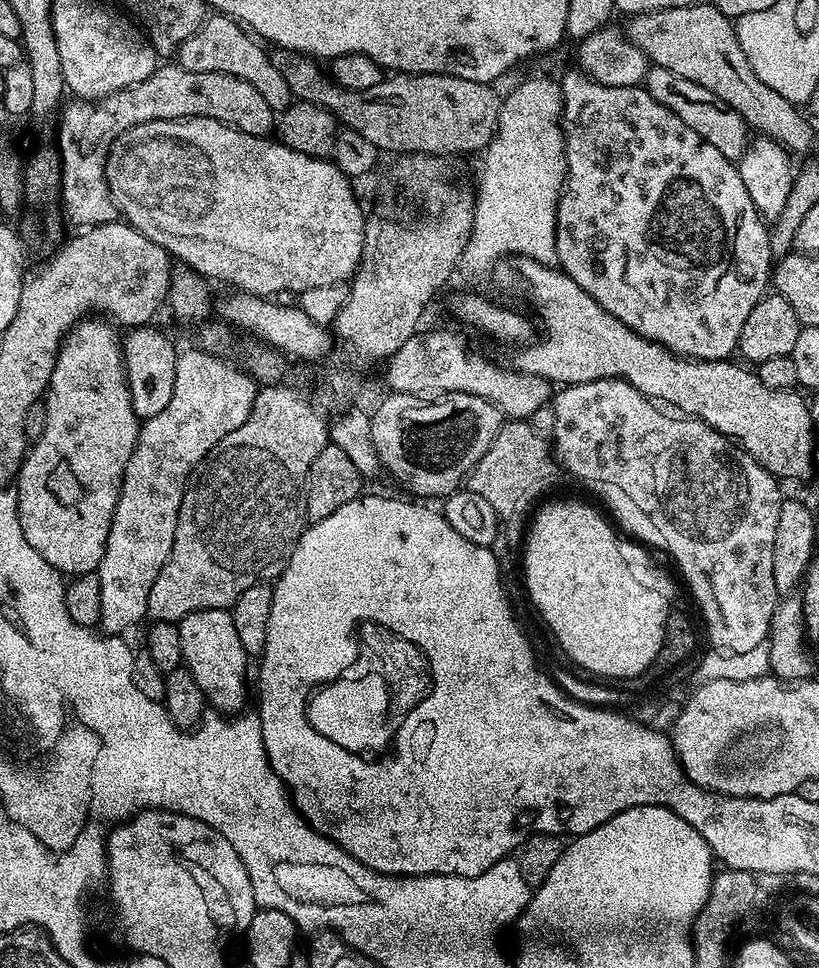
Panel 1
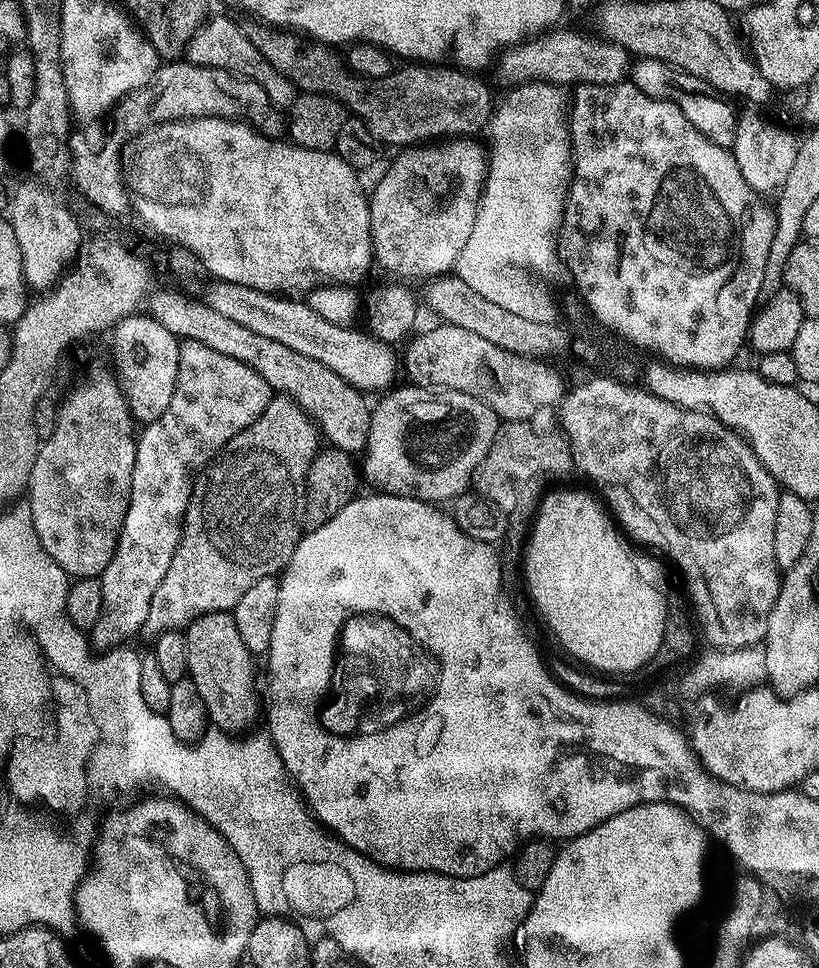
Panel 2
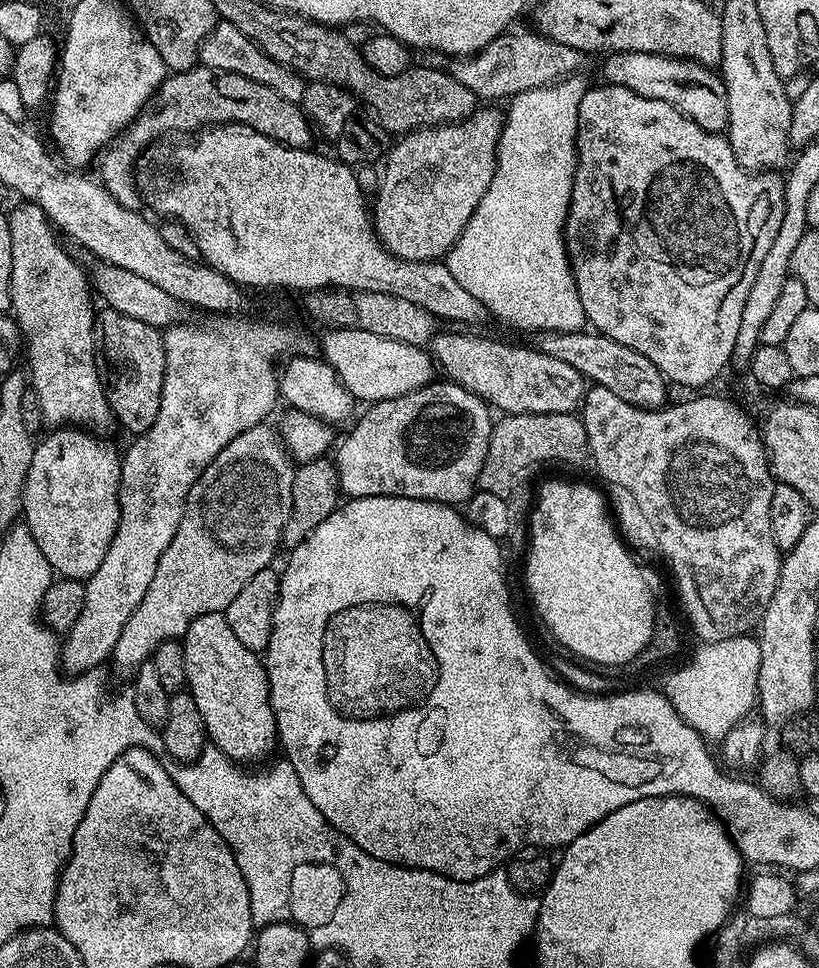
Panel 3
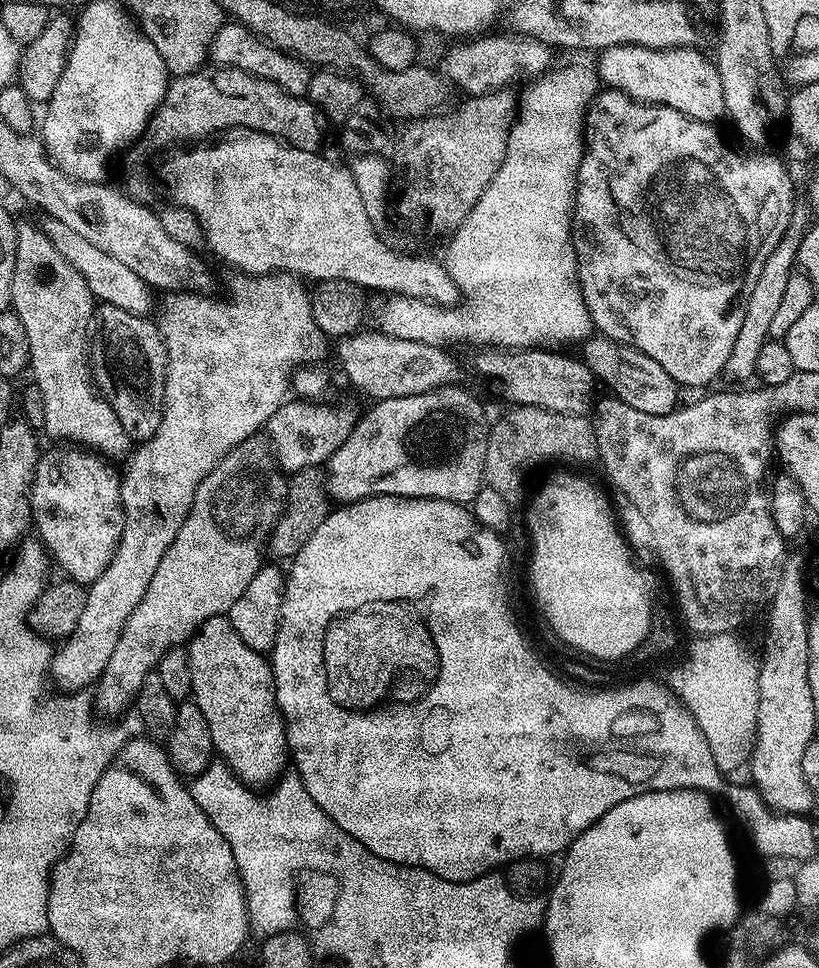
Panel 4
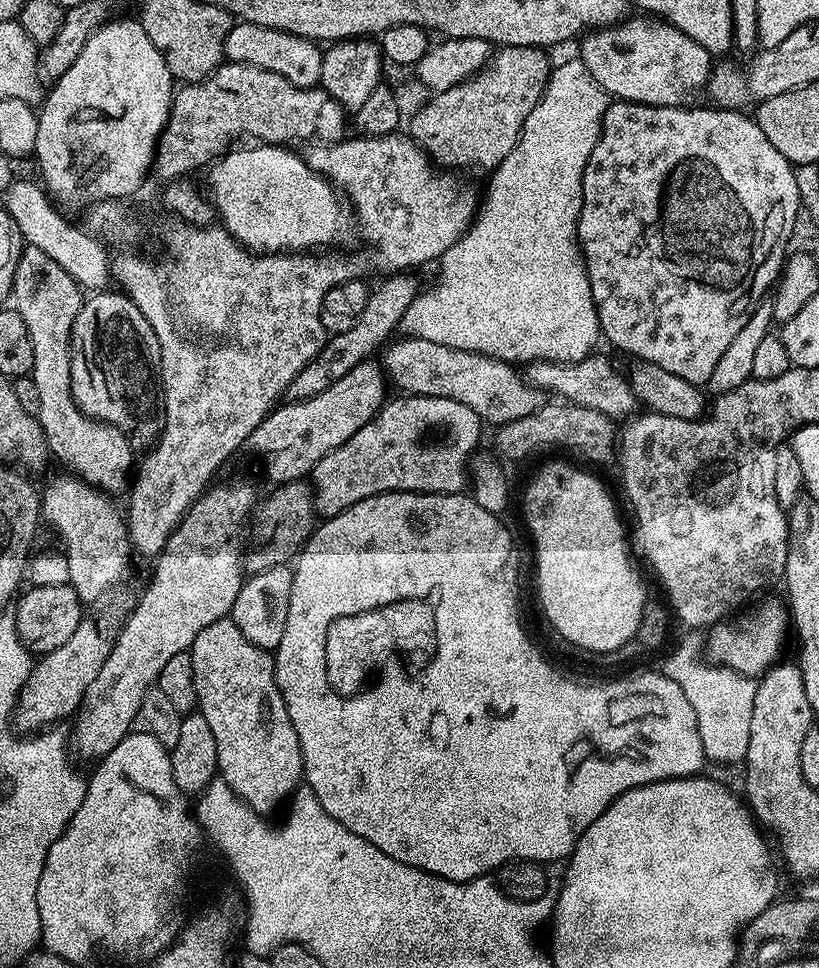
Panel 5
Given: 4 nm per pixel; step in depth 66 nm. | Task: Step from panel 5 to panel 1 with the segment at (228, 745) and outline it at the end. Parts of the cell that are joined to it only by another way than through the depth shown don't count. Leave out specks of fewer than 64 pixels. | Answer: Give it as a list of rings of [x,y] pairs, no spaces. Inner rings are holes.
[[[203,608],[186,614],[178,622],[182,638],[182,654],[188,673],[198,682],[205,701],[212,704],[217,713],[240,714],[245,711],[244,699],[248,696],[248,684],[244,675],[248,672],[250,657],[234,630],[234,618],[227,608]]]

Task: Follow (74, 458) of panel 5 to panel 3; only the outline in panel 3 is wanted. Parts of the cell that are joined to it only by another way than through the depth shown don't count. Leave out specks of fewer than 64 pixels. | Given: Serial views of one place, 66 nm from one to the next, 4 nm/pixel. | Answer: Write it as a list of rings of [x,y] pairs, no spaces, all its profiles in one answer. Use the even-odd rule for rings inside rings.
[[[27,202],[17,203],[16,209],[8,212],[8,225],[10,226],[10,258],[12,259],[12,273],[10,274],[10,294],[12,295],[11,311],[14,313],[16,323],[20,325],[23,335],[26,337],[26,360],[32,367],[30,371],[30,386],[38,394],[42,402],[42,414],[44,423],[48,426],[92,426],[88,424],[97,424],[104,428],[108,423],[113,423],[112,408],[108,405],[108,397],[104,391],[104,381],[102,373],[98,367],[98,336],[94,331],[94,312],[92,316],[91,300],[94,300],[93,293],[90,291],[90,280],[84,277],[84,272],[80,269],[80,264],[60,245],[61,237],[51,220],[37,204]]]

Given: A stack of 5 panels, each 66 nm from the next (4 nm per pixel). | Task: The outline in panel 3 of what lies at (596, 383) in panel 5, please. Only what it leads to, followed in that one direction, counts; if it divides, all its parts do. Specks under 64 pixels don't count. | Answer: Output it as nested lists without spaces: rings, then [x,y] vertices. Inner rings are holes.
[[[467,331],[444,332],[433,335],[430,341],[432,359],[445,372],[447,379],[458,382],[466,391],[472,392],[487,402],[493,409],[501,408],[501,413],[509,416],[518,414],[562,414],[575,413],[584,403],[586,381],[582,373],[574,370],[574,366],[562,362],[559,358],[550,358],[550,354],[542,354],[535,347],[519,348],[516,344],[503,344],[500,340],[487,340],[484,336],[467,336]]]

